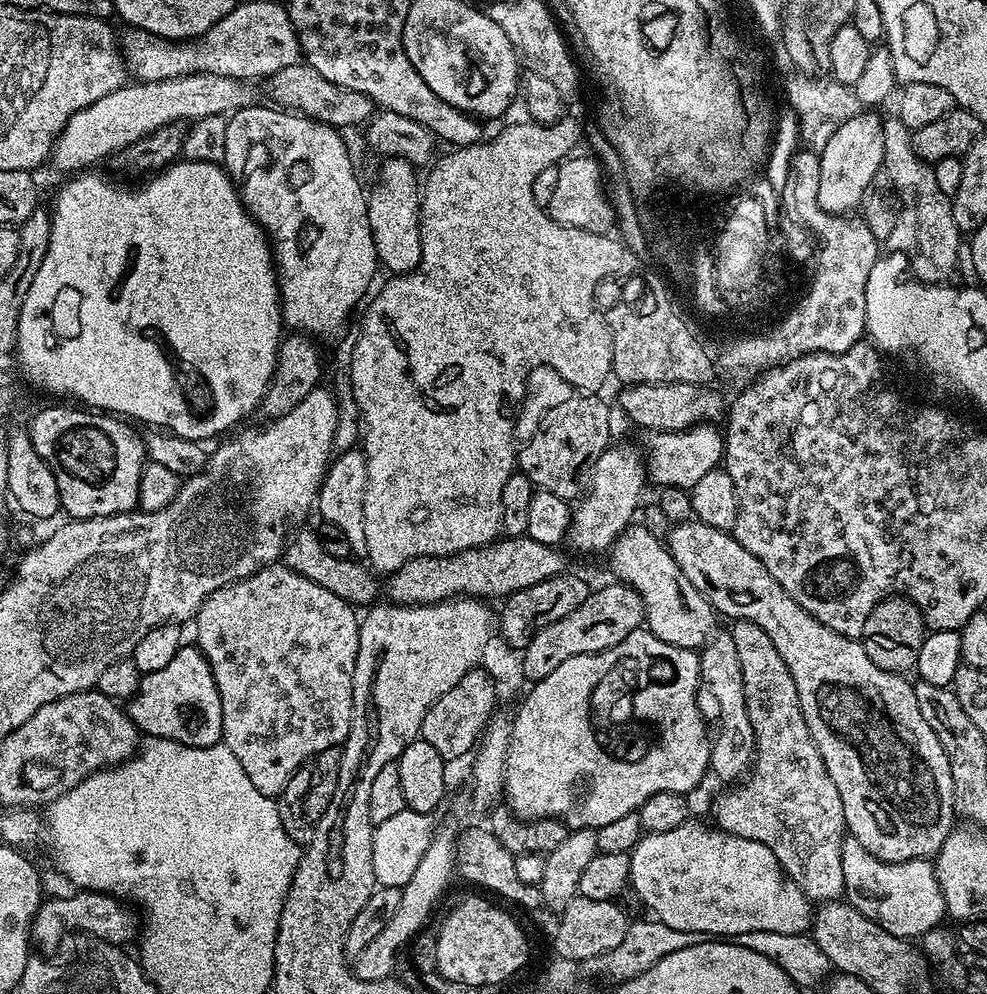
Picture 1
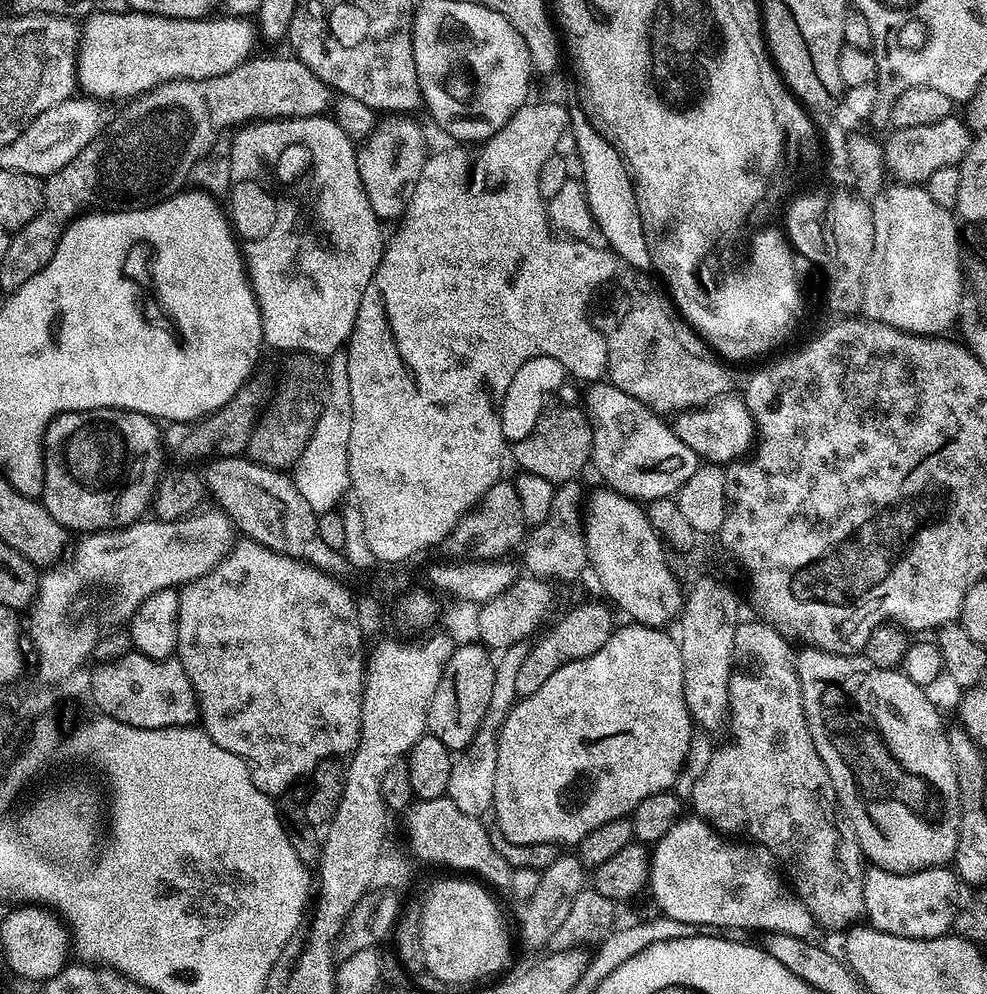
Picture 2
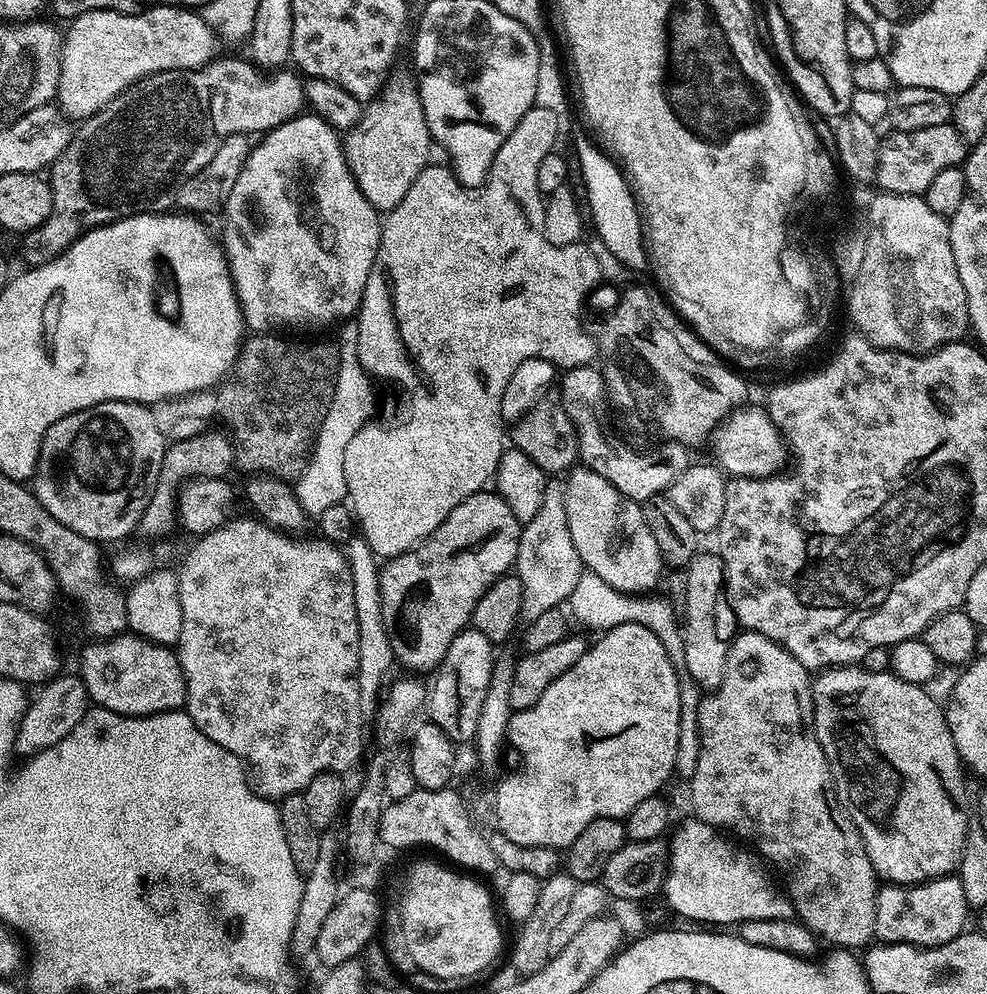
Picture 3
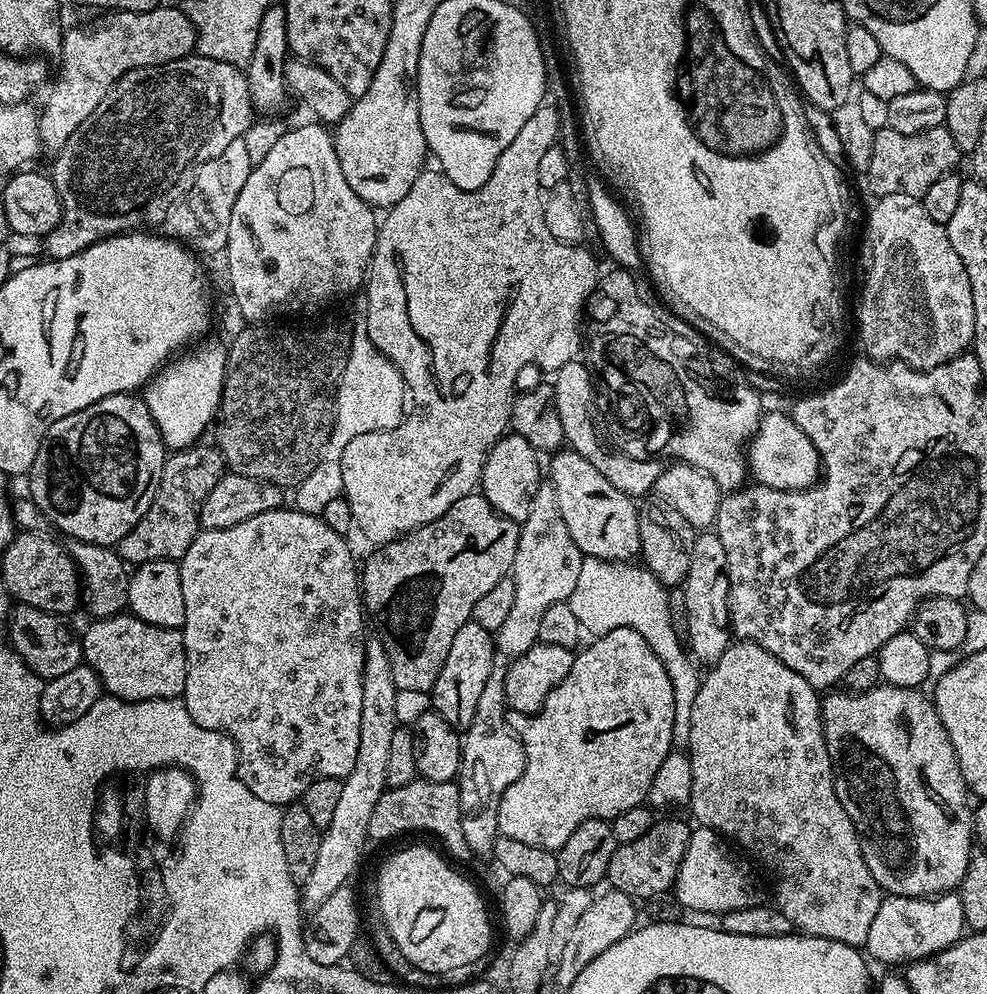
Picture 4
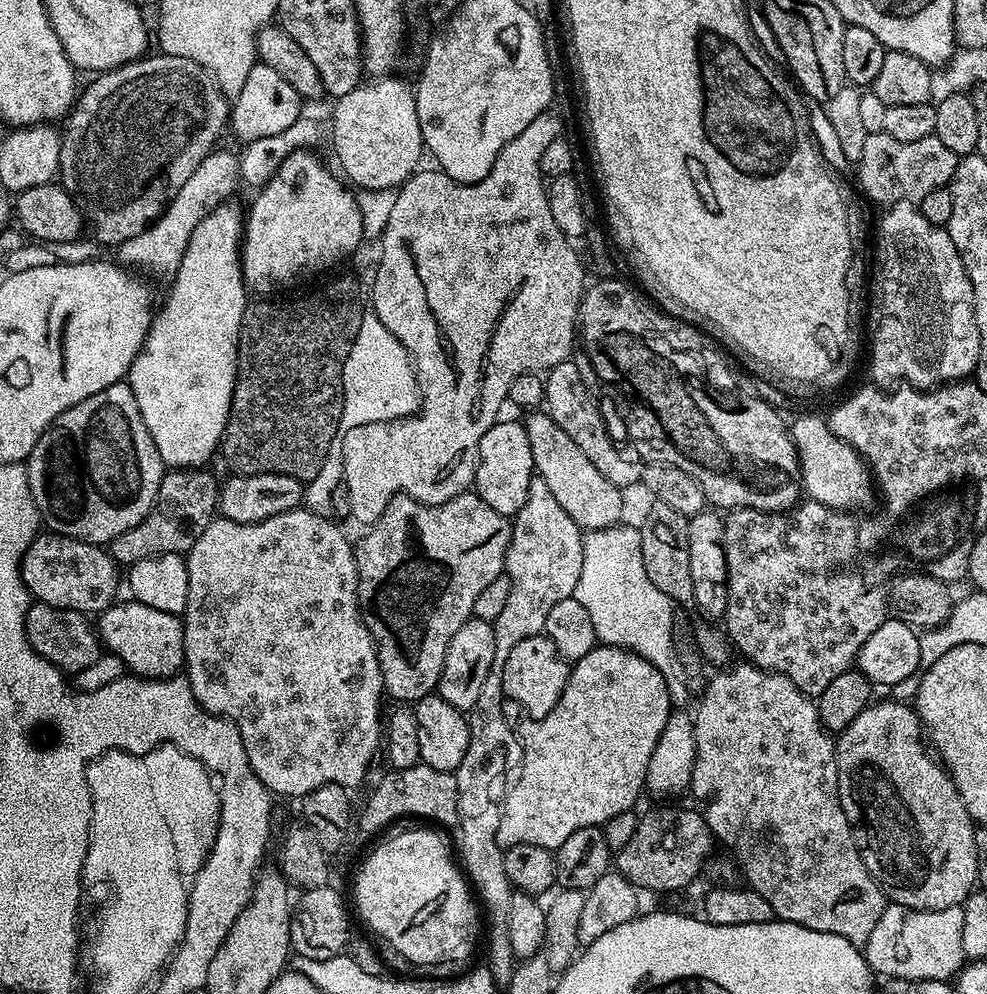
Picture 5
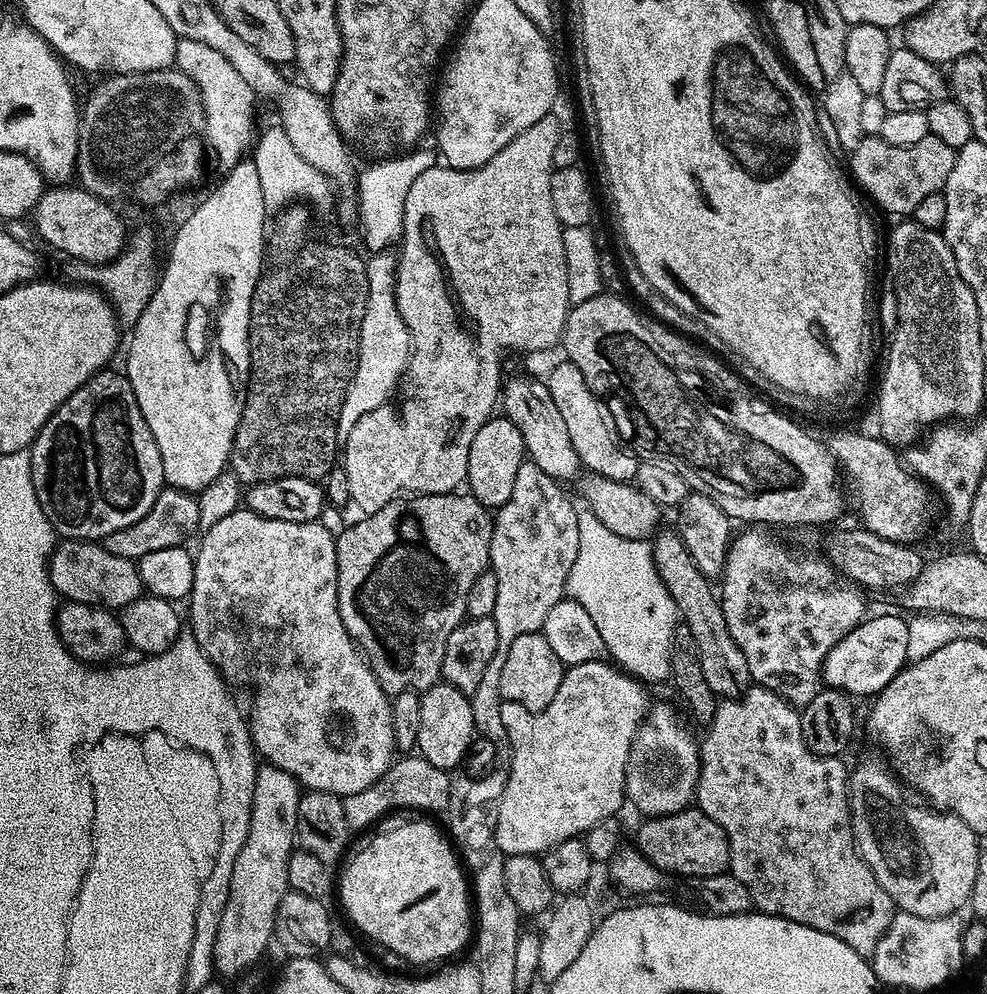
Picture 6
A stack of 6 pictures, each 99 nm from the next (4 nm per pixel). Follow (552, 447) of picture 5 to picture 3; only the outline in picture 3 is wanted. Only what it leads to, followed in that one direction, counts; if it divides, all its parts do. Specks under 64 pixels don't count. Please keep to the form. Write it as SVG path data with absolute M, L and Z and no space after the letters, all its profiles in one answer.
M583 466L573 467L567 473L564 497L570 538L574 538L581 565L619 592L651 593L648 591L660 580L662 557L650 526L646 526L643 507L626 498L622 490L610 486L606 478Z

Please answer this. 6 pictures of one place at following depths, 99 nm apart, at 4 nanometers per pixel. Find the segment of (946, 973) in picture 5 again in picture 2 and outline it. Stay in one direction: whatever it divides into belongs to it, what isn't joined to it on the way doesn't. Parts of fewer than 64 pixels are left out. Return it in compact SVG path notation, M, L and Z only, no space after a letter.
M875 866L865 867L862 898L864 916L873 928L902 938L929 940L949 935L958 911L958 877L951 867L927 868L921 872L887 872Z

